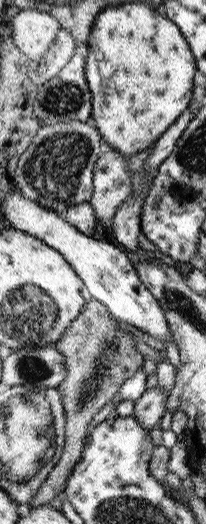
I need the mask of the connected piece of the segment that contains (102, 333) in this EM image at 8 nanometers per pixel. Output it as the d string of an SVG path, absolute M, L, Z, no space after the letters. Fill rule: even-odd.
M91 299L86 303L79 317L66 329L63 337L59 338L59 341L55 343L55 349L62 352L62 355L66 359L66 378L63 379L63 382L59 386L62 392L60 397L62 398L64 411L66 412L66 449L63 450L63 455L59 458L57 465L50 471L45 485L39 491L35 502L33 502L33 507L49 504L55 496L62 497L67 474L71 473L73 466L82 457L85 437L87 437L88 427L91 421L93 421L93 417L101 411L102 407L113 401L113 398L121 390L122 384L127 379L135 376L143 368L145 361L143 360L143 353L137 351L137 345L133 340L135 335L133 335L133 332L127 329L120 329L119 327L121 327L121 322L111 316L110 311L107 310L107 306L103 305L100 301Z

